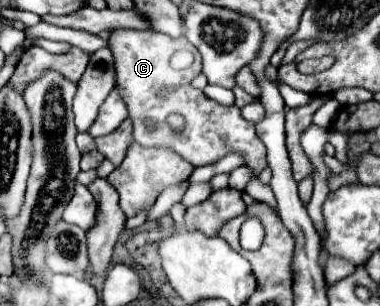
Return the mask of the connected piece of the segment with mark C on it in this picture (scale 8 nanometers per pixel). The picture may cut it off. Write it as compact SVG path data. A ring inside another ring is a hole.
M113 30L111 38L109 38L109 48L115 56L116 87L129 110L129 118L133 120L135 142L139 142L141 146L169 146L177 154L181 154L187 162L191 162L193 166L215 164L223 156L237 152L245 158L245 166L249 166L255 176L259 176L259 172L263 168L267 168L267 152L265 152L263 142L255 134L255 124L247 122L239 114L239 108L235 104L231 104L231 108L217 104L215 100L207 98L203 94L203 90L197 90L191 86L191 80L201 72L201 54L195 50L195 46L185 36L171 38L171 36L155 32L155 30ZM163 88L169 90L169 96L165 96L165 98L159 96L159 90L163 90ZM173 112L183 114L183 118L185 118L185 128L179 134L175 134L171 130L171 126L167 124L167 116ZM145 118L155 122L155 130L145 128L145 124L143 124Z

